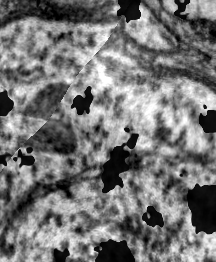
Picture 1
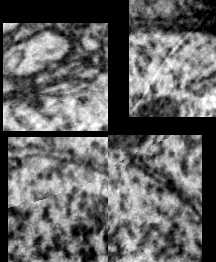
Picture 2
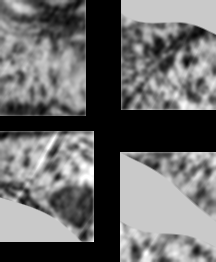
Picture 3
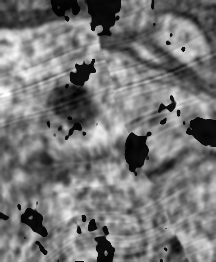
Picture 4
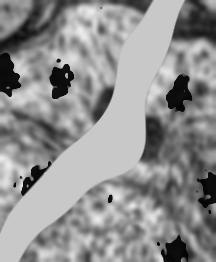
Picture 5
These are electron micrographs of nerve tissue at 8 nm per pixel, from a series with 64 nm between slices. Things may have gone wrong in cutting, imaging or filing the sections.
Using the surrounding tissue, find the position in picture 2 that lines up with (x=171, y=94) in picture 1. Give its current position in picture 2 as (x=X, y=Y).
(x=17, y=115)

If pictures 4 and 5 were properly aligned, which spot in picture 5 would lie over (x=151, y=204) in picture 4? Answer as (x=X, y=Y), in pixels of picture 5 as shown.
(x=90, y=237)

